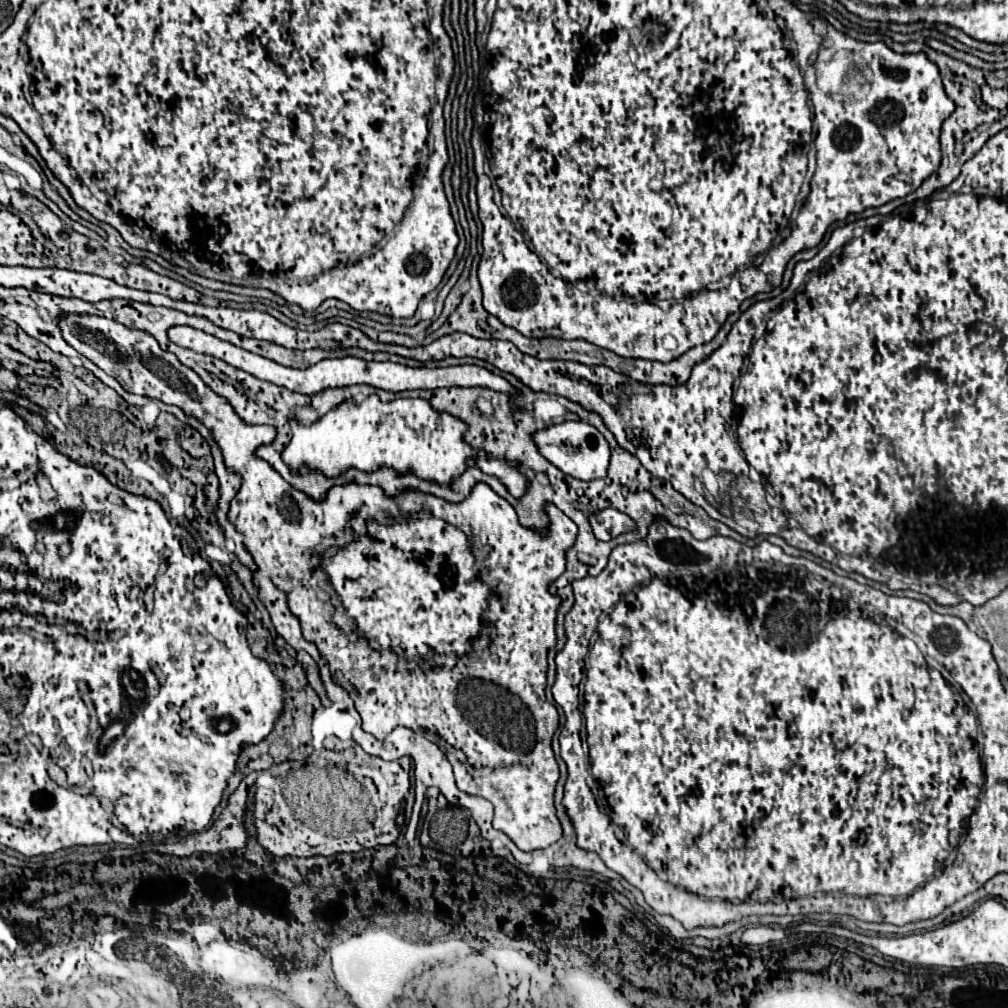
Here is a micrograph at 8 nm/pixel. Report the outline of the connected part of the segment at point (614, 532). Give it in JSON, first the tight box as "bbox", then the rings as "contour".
{"bbox":[590,509,636,541],"contour":[[[602,509],[590,515],[590,523],[600,541],[612,541],[626,531],[636,531],[636,521],[618,509]]]}

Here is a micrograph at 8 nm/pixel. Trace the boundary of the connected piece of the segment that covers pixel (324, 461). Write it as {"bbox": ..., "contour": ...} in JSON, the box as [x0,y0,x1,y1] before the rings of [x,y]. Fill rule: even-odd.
{"bbox":[282,395,526,497],"contour":[[[376,395],[366,397],[366,401],[346,401],[334,411],[326,413],[318,423],[302,427],[292,421],[292,441],[282,453],[284,463],[290,469],[306,463],[328,477],[336,477],[348,467],[362,471],[374,471],[380,465],[390,465],[398,473],[414,471],[422,479],[438,481],[442,485],[450,483],[454,475],[466,469],[466,459],[476,457],[477,467],[488,475],[504,481],[514,497],[520,497],[526,489],[526,479],[516,471],[516,463],[489,459],[484,451],[476,451],[463,441],[467,425],[448,413],[434,411],[428,401],[422,399],[396,399],[382,403]]]}

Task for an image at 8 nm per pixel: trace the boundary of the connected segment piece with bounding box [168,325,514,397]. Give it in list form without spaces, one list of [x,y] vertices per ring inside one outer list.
[[[174,325],[168,329],[168,339],[180,347],[192,349],[196,353],[204,353],[204,355],[212,355],[216,359],[226,361],[228,365],[236,367],[236,369],[244,369],[246,373],[262,379],[262,381],[270,381],[278,387],[286,387],[290,391],[296,393],[304,393],[308,397],[318,395],[324,389],[340,389],[340,387],[350,387],[350,385],[370,385],[376,389],[384,389],[384,391],[392,391],[392,393],[400,393],[400,391],[410,391],[410,389],[438,389],[438,387],[488,387],[492,391],[502,391],[502,393],[514,393],[514,389],[508,385],[508,381],[504,381],[502,377],[492,375],[488,369],[476,367],[476,365],[456,365],[456,367],[442,367],[442,369],[428,369],[428,367],[404,367],[398,363],[376,363],[376,361],[362,361],[362,359],[354,359],[354,357],[344,357],[344,359],[324,359],[322,363],[316,363],[308,369],[292,369],[292,367],[284,367],[272,359],[266,359],[262,355],[250,353],[246,349],[240,349],[232,343],[220,341],[218,337],[212,337],[208,333],[196,331],[192,327],[184,327],[184,325]]]

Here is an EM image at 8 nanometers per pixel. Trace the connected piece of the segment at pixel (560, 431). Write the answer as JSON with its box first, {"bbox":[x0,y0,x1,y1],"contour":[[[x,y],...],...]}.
{"bbox":[532,421,610,479],"contour":[[[564,421],[560,425],[550,425],[546,429],[538,429],[532,433],[532,441],[538,451],[560,471],[572,475],[576,479],[598,479],[606,475],[606,463],[610,459],[610,449],[606,439],[588,423],[584,421]]]}

